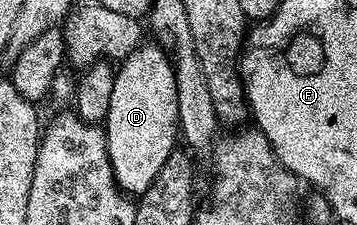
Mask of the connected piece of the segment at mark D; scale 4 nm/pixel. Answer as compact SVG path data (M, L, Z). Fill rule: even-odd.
M142 44L128 59L119 63L114 92L110 96L110 112L102 123L112 175L116 177L121 191L132 196L143 194L150 184L154 184L158 168L162 168L173 150L177 149L180 133L176 112L178 88L172 60L163 45L155 45Z

